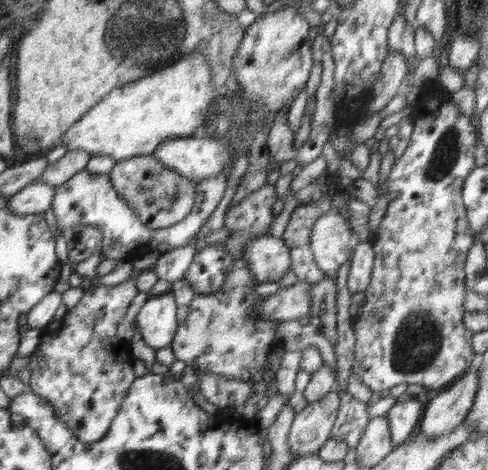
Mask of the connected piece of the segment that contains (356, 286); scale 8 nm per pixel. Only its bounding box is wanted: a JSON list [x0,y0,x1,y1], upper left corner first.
[347,243,374,295]

